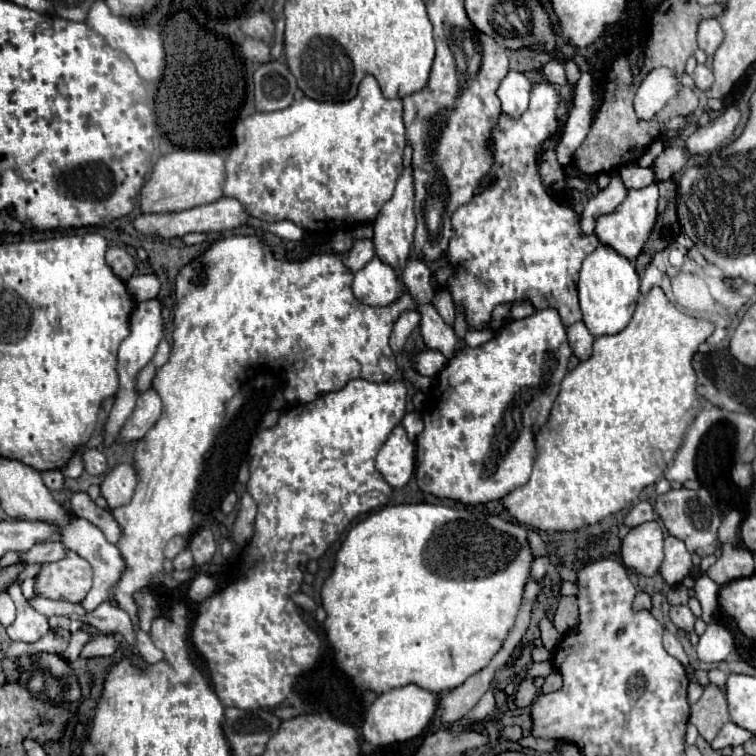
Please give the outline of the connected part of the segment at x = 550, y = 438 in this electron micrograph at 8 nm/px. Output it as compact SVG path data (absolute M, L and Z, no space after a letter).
M654 286L642 296L630 324L618 334L598 336L592 356L564 376L550 420L536 436L538 456L530 480L502 498L508 512L518 522L544 532L566 532L596 524L628 508L646 486L656 484L700 410L696 394L698 376L692 358L712 332L714 324L710 320L694 318L678 310L660 286Z

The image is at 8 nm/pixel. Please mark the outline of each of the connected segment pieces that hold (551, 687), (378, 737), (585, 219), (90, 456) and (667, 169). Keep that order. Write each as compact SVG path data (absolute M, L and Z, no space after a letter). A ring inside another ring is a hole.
M552 670L550 676L544 678L544 686L542 686L540 694L542 694L542 692L548 694L548 692L554 692L554 690L560 690L560 688L562 688L562 676L560 676L556 670Z
M408 684L402 688L388 690L380 694L368 708L368 714L362 724L362 736L366 742L374 746L388 746L388 744L412 740L424 732L426 724L434 716L434 710L436 710L436 696L424 688Z
M614 176L604 190L600 190L594 198L588 200L588 204L586 204L584 212L582 212L582 220L580 220L582 232L592 234L596 216L614 212L626 200L626 196L628 196L628 188L624 186L624 182L618 176Z
M84 446L80 448L84 452L84 468L88 474L92 476L104 476L108 472L108 466L106 466L106 458L100 450L84 450Z
M670 146L666 148L656 160L654 160L654 170L658 180L668 180L676 172L680 172L688 162L692 160L692 154L682 148L682 146Z

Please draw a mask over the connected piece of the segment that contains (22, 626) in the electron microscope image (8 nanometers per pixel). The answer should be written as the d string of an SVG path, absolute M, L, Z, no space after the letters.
M20 584L10 586L8 594L12 596L12 600L18 608L16 620L6 628L10 640L20 640L20 642L32 644L32 642L38 642L44 634L50 632L48 616L44 616L36 608L32 608L32 604L22 596Z

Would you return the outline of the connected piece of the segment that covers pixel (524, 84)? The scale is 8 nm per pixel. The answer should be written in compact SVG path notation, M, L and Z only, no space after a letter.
M508 70L508 74L504 76L504 80L500 82L500 86L496 90L496 96L502 102L502 112L516 118L528 106L530 80L518 70Z

